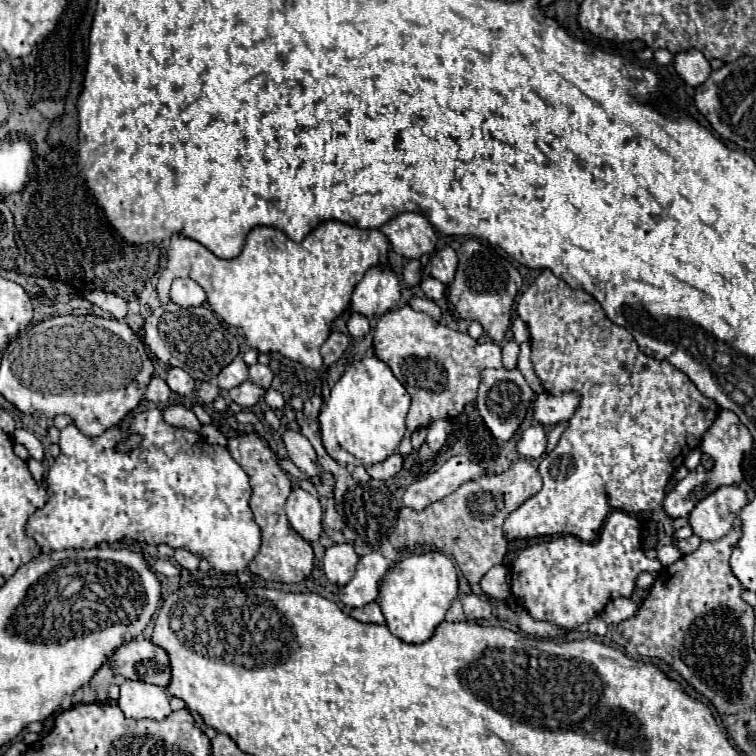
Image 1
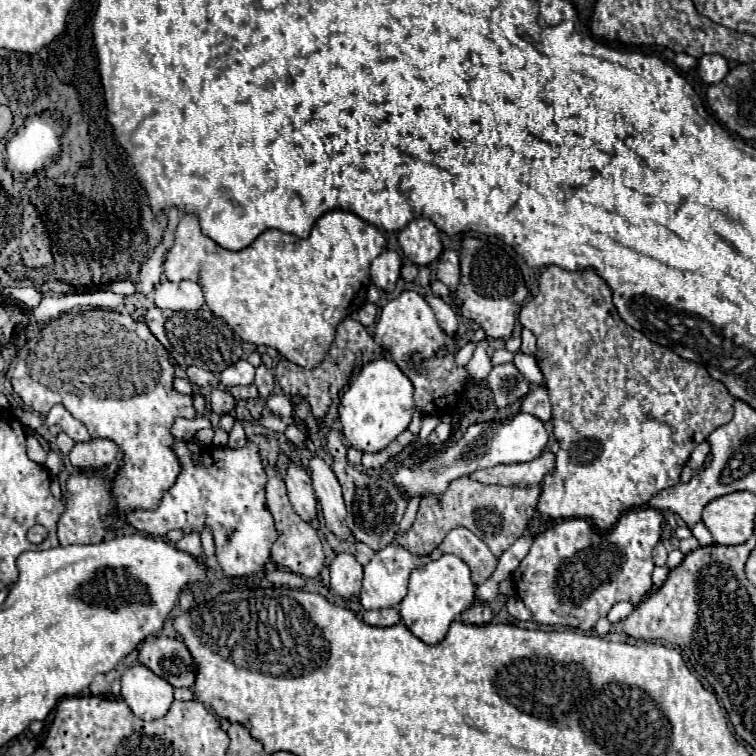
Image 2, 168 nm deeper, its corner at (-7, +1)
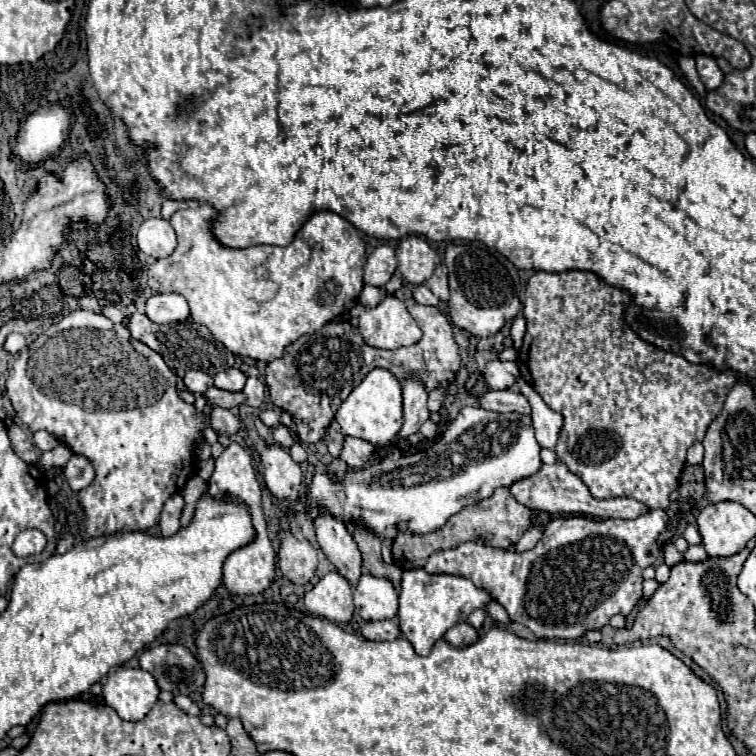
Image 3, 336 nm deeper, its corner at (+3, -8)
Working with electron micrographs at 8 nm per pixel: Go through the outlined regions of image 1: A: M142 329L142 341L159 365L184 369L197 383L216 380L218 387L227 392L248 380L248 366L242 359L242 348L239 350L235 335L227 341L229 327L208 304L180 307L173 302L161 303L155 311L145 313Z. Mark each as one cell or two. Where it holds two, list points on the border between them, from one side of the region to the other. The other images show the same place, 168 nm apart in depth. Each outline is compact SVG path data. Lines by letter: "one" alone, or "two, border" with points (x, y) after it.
A: two, border (240, 355), (231, 360), (218, 373), (216, 379)

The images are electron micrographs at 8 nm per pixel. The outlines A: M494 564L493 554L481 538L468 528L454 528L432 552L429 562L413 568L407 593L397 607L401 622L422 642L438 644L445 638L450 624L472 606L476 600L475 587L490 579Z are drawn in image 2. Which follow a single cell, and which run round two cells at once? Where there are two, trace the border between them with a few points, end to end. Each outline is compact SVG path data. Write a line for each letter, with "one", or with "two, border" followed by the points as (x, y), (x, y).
A: two, border (429, 559), (435, 559), (446, 552), (457, 555), (467, 566), (470, 577), (476, 585)

